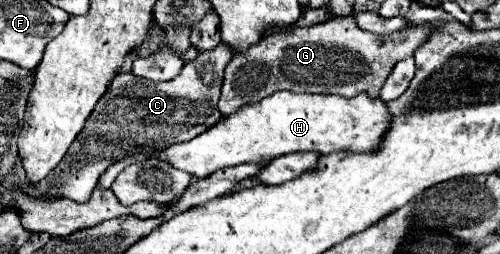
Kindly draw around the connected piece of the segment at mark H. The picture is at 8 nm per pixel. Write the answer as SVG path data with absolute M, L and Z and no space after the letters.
M284 90L240 108L232 116L222 118L216 126L208 128L204 134L196 136L192 142L174 144L156 156L196 178L208 178L216 170L228 166L270 162L282 154L298 150L314 150L318 154L340 150L366 154L378 150L380 138L384 138L390 122L392 116L386 110L386 102L372 100L366 94L342 98L330 94L294 94Z

